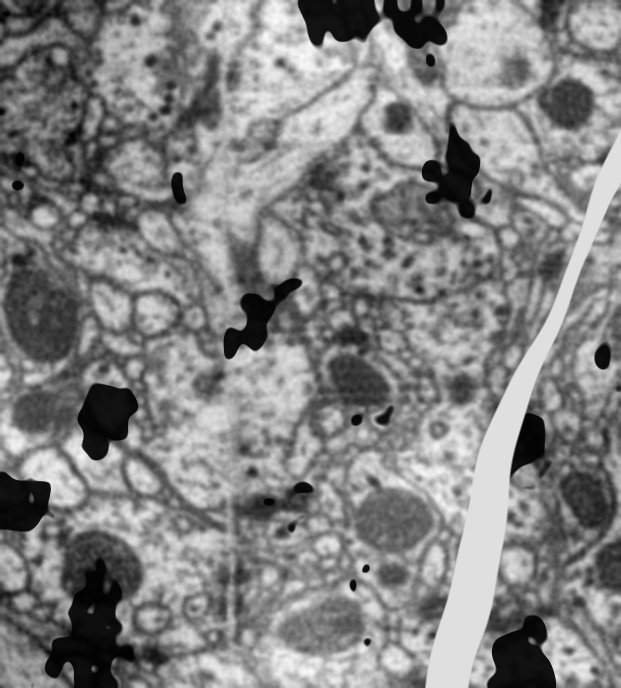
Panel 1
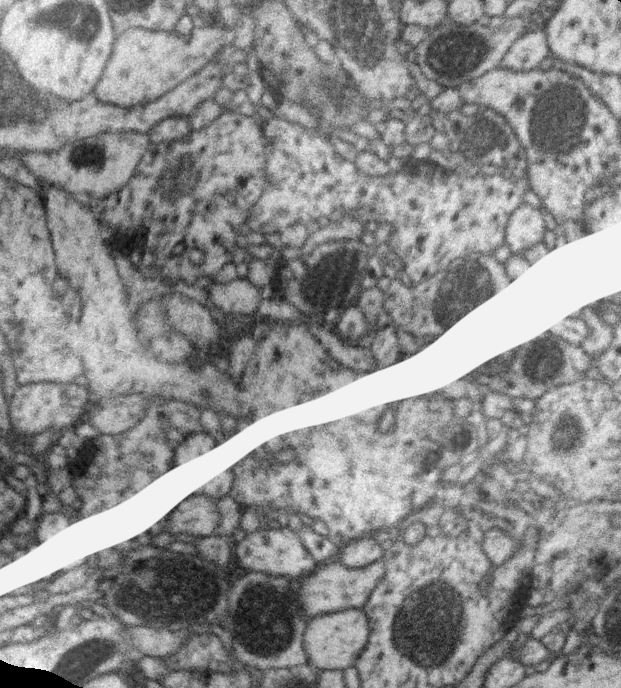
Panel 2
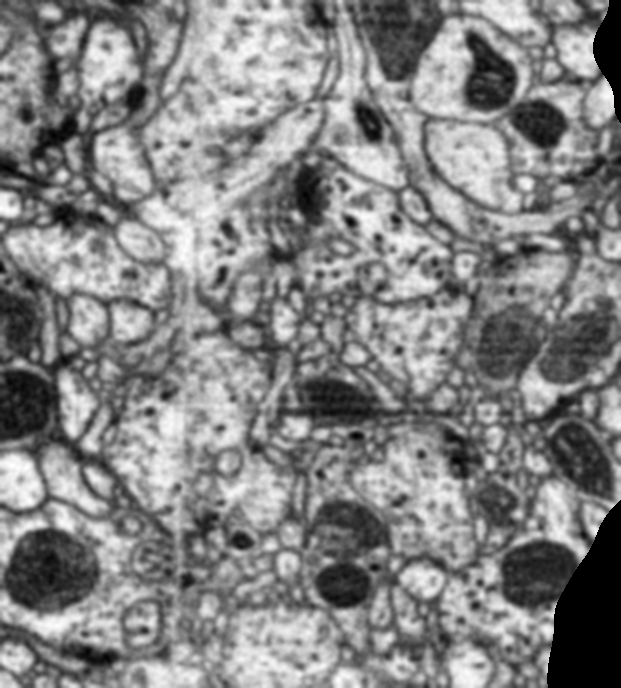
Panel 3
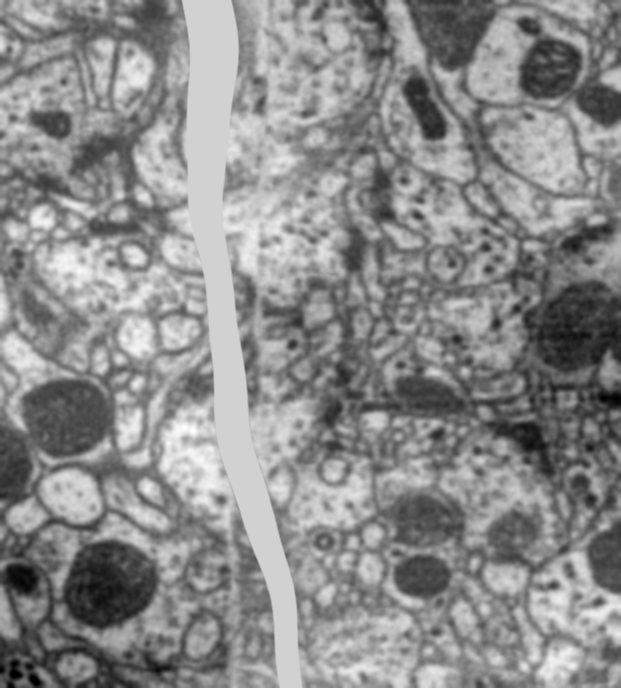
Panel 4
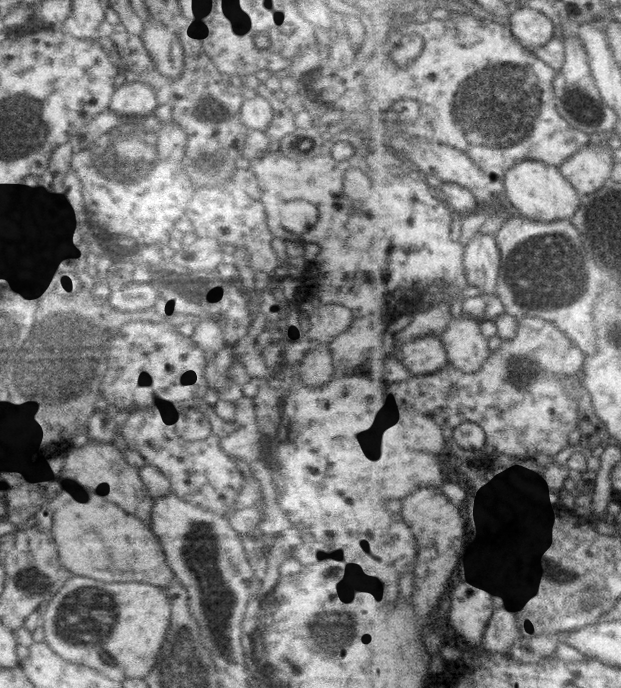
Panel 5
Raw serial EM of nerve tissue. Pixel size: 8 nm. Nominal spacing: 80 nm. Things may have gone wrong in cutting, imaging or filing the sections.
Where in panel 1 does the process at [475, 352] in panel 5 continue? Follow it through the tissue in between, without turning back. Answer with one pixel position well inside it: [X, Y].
[112, 307]

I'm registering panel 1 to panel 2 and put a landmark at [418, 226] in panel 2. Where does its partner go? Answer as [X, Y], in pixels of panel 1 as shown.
[448, 449]

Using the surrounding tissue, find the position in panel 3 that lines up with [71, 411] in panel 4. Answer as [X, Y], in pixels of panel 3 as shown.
[19, 399]

